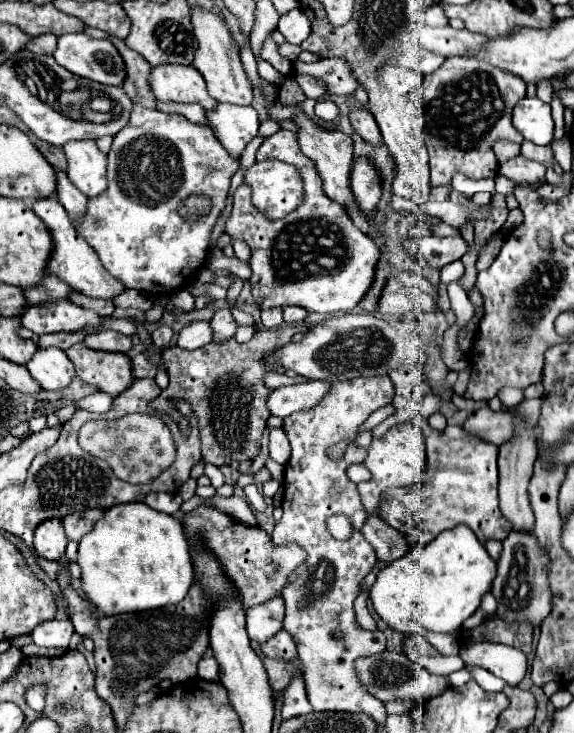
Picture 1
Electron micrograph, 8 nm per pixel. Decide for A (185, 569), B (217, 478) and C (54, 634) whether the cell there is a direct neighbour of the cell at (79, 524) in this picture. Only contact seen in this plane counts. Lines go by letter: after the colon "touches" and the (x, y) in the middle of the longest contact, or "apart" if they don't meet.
A: touches (92, 527)
B: apart
C: apart

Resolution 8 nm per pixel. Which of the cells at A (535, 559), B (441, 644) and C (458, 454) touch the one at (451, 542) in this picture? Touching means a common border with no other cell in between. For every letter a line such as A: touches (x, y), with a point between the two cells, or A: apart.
A: touches (494, 577)
B: touches (437, 632)
C: touches (450, 529)

